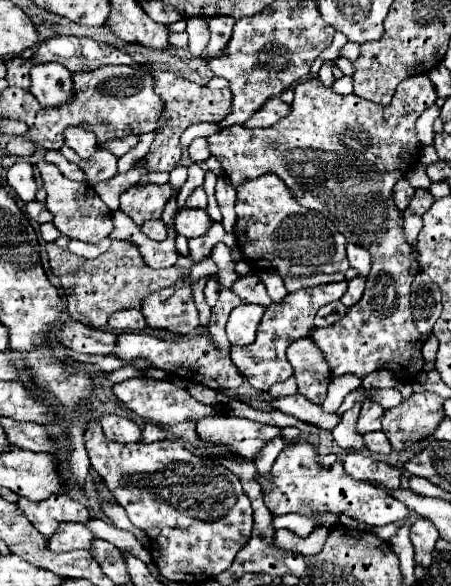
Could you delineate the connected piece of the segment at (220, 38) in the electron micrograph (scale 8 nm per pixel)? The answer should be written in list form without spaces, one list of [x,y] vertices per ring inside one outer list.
[[[208,16],[208,30],[210,30],[210,40],[206,50],[200,54],[202,60],[210,60],[212,56],[220,56],[224,52],[224,44],[232,38],[232,24],[236,24],[234,18],[230,16]]]

